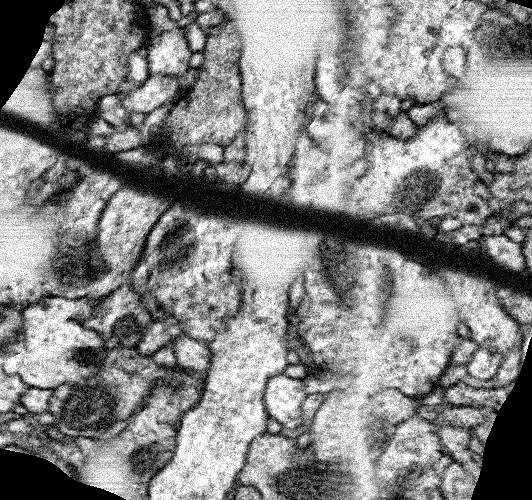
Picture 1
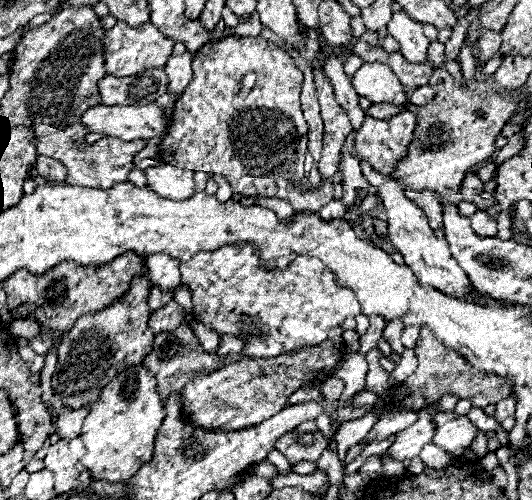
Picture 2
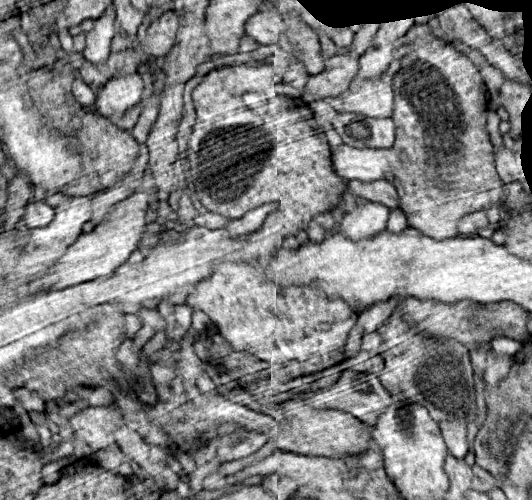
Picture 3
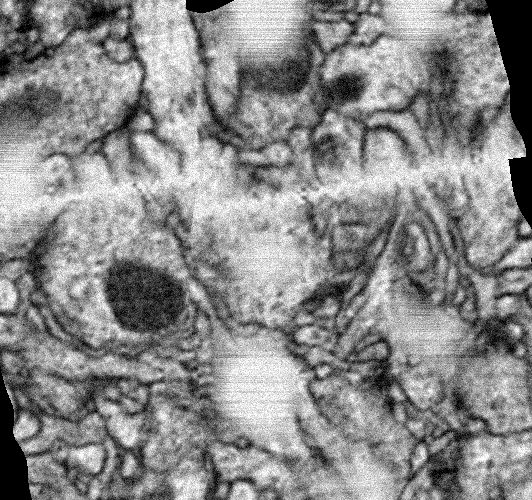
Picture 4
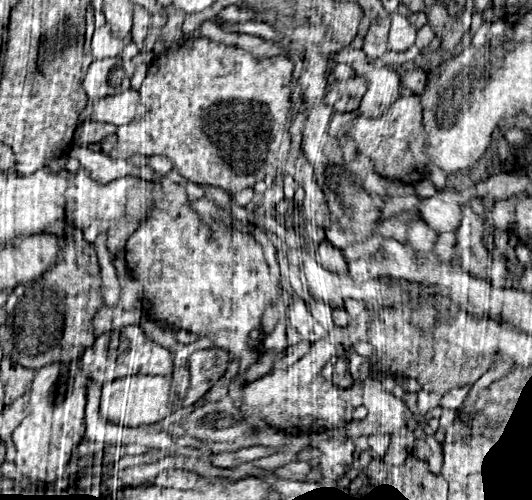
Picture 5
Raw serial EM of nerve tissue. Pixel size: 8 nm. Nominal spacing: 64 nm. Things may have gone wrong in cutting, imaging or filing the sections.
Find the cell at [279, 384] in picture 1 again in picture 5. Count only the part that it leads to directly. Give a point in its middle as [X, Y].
[102, 169]

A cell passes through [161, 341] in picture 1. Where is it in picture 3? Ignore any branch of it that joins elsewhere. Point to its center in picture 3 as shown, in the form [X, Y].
[359, 361]

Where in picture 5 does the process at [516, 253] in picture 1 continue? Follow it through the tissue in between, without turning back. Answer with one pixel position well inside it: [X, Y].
[401, 36]

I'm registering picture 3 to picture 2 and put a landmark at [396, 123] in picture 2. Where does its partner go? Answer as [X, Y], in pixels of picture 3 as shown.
[104, 131]

